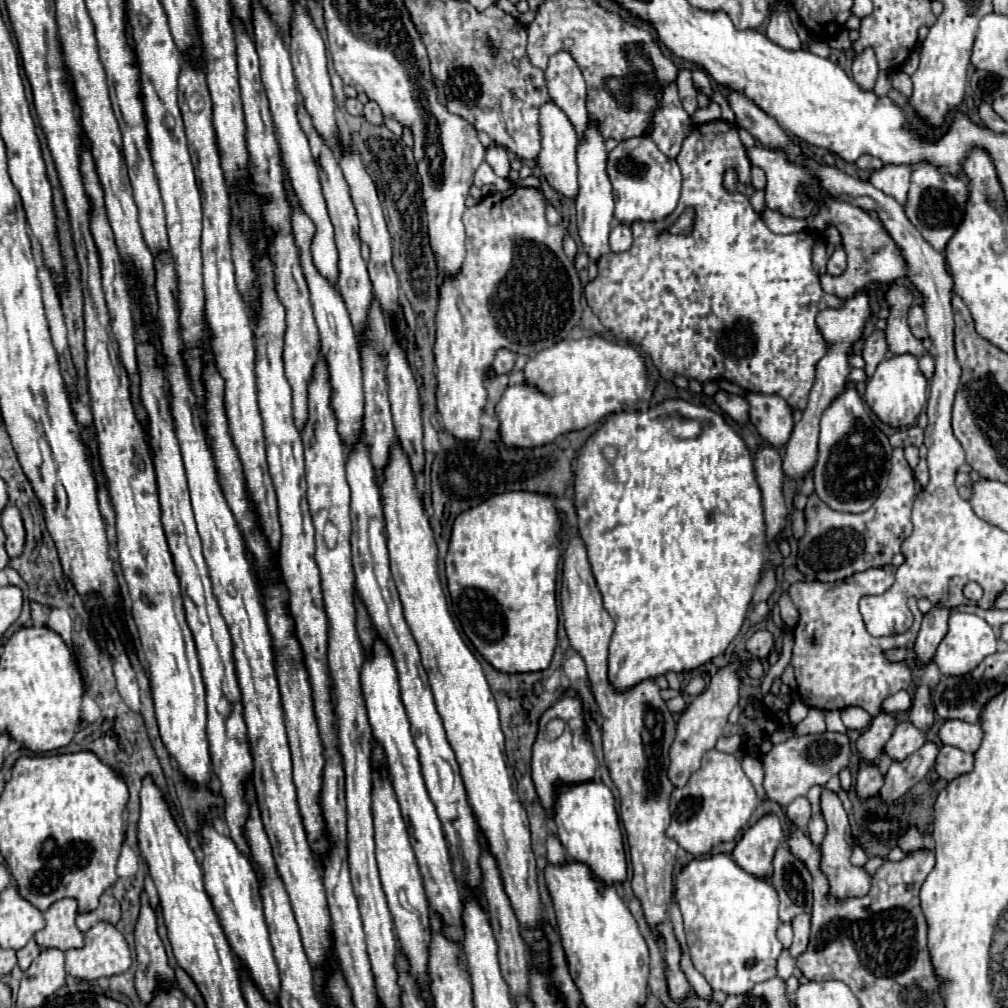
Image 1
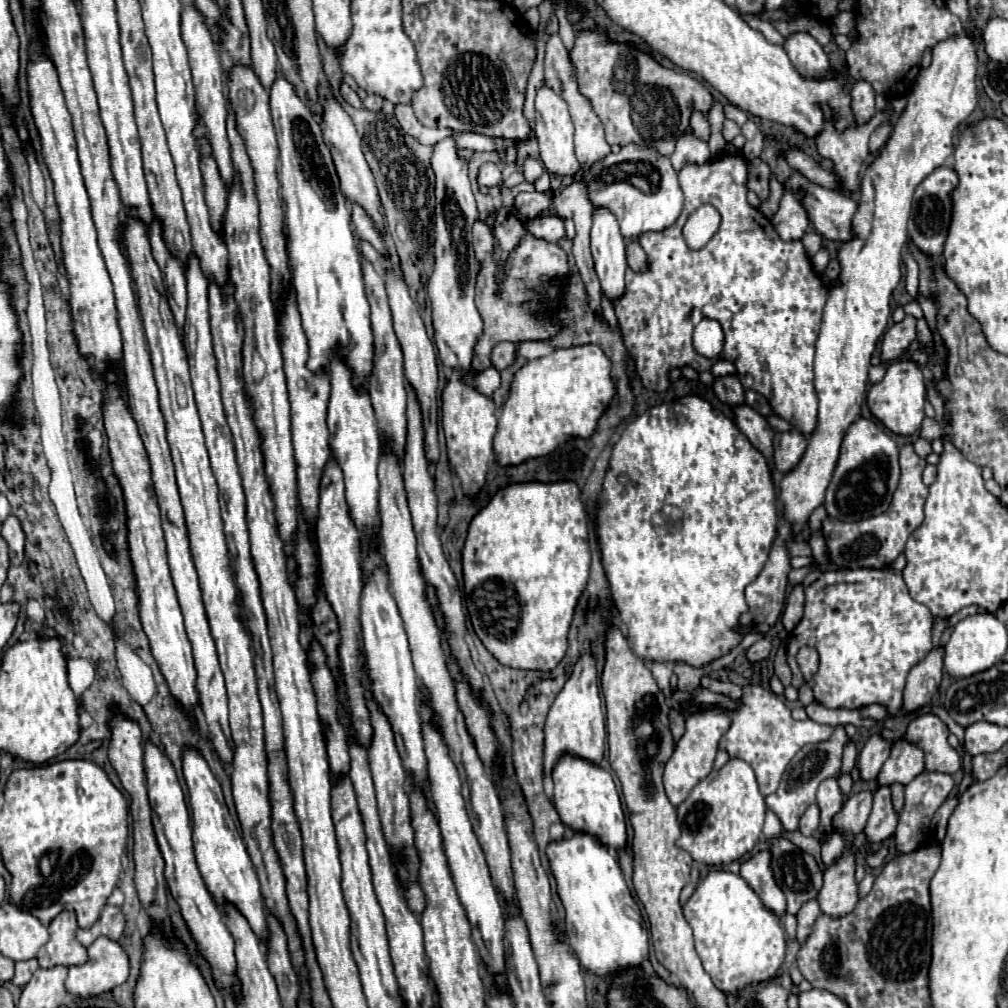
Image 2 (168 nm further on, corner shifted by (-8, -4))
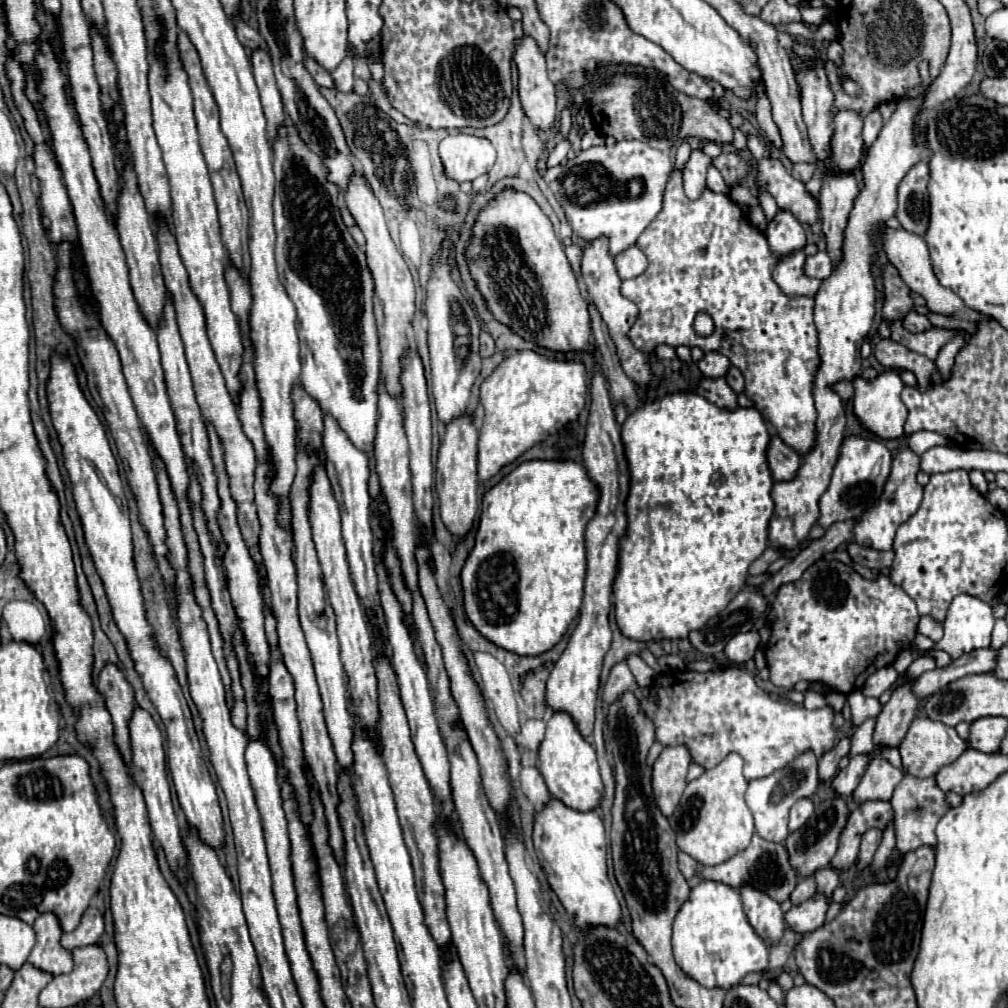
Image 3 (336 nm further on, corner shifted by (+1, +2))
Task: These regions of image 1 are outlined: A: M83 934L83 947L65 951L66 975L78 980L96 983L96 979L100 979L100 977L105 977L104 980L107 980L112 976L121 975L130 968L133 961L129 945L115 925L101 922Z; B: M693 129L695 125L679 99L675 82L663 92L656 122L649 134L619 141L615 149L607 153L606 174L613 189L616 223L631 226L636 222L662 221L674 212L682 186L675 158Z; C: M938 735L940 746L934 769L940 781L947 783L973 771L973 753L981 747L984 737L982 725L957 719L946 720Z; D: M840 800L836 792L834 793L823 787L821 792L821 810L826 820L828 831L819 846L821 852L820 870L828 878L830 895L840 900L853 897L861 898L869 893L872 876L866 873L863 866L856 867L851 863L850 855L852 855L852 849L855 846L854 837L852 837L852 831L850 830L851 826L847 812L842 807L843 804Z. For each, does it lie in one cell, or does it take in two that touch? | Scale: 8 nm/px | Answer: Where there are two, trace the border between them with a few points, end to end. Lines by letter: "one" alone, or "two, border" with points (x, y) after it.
A: one
B: two, border (646, 136), (667, 156), (674, 159)
C: two, border (940, 744), (956, 746), (972, 754)
D: one

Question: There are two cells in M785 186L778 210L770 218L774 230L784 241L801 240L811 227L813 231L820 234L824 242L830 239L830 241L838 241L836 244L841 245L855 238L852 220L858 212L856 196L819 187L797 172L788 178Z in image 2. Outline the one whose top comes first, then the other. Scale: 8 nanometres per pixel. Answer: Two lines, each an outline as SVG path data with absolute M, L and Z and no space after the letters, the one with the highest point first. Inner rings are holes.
M797 172L788 178L785 186L787 188L802 187L804 189L805 194L802 204L808 212L813 231L819 233L824 242L828 242L828 239L830 239L830 241L838 241L836 244L841 245L855 238L854 230L852 230L852 220L858 212L856 196L853 197L838 190L832 191L832 189L819 187L819 185L811 183Z
M785 187L778 210L770 218L774 230L784 241L801 240L812 224L802 201L805 191L802 187Z

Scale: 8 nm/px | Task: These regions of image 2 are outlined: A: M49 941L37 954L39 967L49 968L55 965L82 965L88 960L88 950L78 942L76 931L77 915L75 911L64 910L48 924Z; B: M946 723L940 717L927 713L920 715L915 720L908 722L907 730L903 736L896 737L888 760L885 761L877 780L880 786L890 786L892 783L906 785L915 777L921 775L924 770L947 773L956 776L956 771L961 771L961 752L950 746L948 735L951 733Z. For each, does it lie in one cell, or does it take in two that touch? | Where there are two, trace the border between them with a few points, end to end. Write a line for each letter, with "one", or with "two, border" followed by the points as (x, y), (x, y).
A: one
B: two, border (904, 735), (922, 751), (925, 769)

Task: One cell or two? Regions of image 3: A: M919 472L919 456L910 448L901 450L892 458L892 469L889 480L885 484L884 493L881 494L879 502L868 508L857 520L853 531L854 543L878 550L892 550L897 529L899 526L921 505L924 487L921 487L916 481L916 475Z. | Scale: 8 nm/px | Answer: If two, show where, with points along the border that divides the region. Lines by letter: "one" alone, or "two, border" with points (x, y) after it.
A: one

